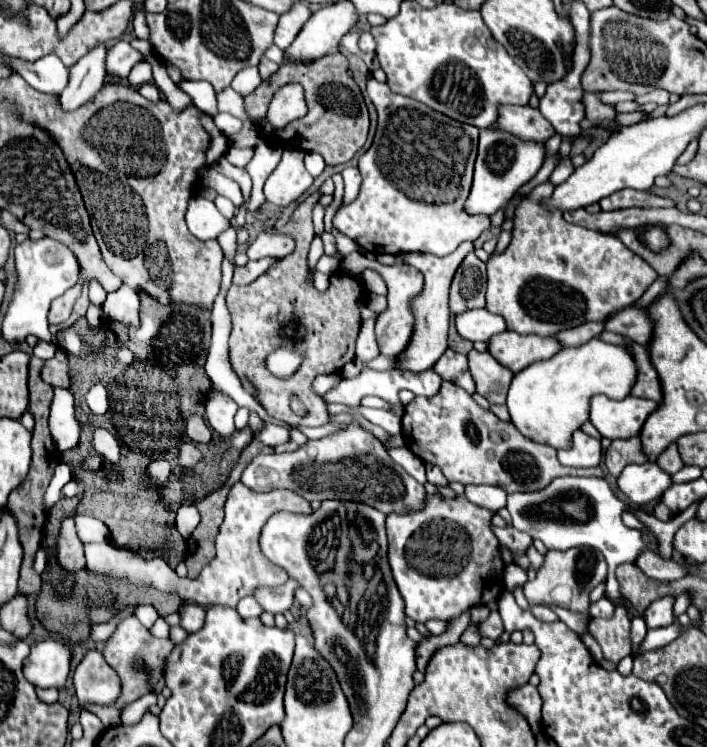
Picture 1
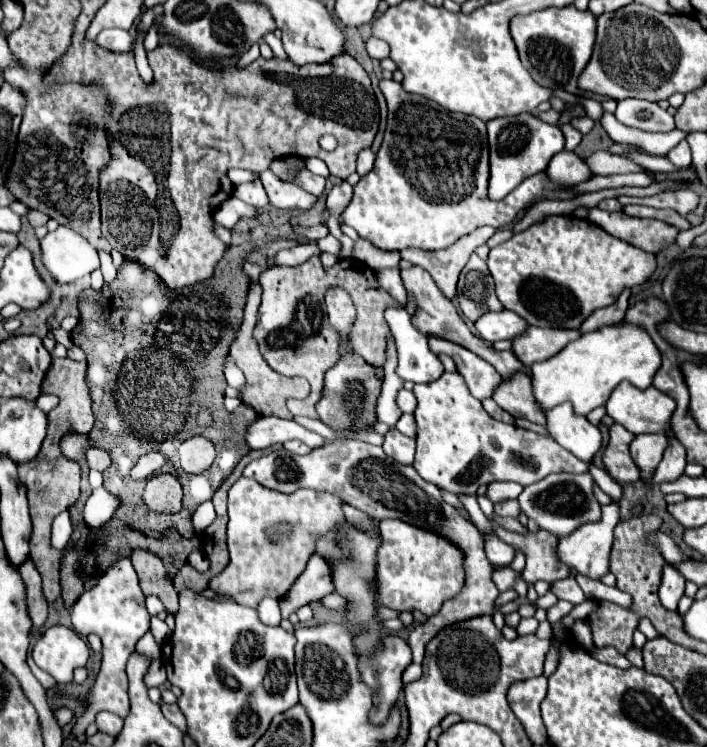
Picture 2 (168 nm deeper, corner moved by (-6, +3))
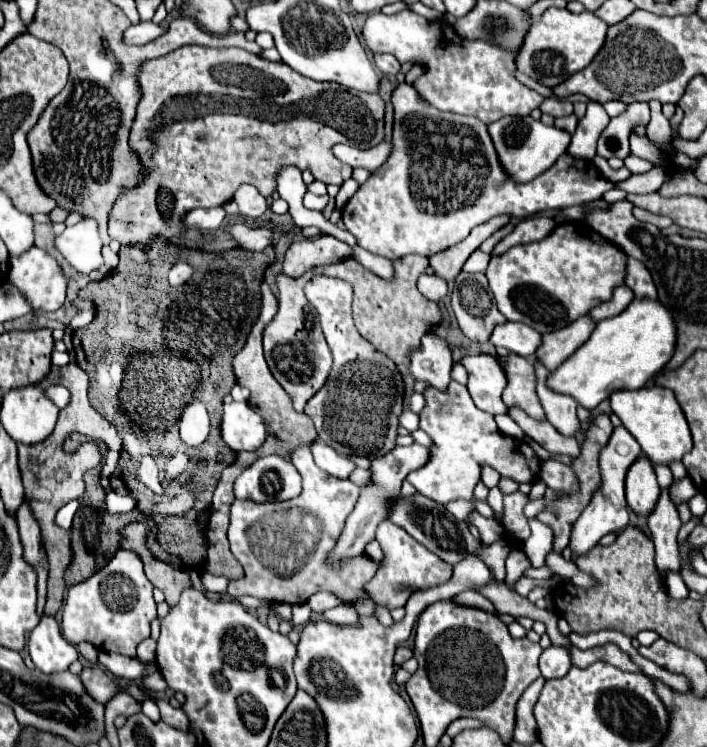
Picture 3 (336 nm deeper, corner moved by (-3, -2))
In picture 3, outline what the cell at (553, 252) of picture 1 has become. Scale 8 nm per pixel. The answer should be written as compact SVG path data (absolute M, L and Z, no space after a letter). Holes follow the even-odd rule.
M567 222L559 224L547 238L539 242L513 246L503 256L491 258L485 274L501 314L511 322L523 322L545 334L569 326L577 318L585 316L597 304L609 300L613 288L625 282L625 252L615 244L607 242L605 238L601 238L587 224Z

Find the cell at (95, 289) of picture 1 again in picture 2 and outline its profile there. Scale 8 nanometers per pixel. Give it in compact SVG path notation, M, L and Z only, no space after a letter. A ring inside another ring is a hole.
M104 251L98 252L100 256L100 270L104 275L104 283L112 283L114 277L116 277L116 267L112 263L112 257L110 253L104 253Z

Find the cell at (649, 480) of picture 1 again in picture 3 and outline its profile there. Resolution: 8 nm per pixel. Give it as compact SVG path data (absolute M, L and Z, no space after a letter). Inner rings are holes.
M663 386L639 388L639 390L617 390L611 394L611 408L621 418L623 426L643 448L643 454L651 462L667 466L673 460L681 460L691 450L691 432L683 410L675 398L675 392Z

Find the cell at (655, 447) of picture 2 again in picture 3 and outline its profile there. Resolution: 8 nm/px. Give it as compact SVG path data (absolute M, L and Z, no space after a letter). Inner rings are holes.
M641 456L629 468L625 492L627 492L627 504L637 516L651 516L661 490L659 490L653 466L645 456Z

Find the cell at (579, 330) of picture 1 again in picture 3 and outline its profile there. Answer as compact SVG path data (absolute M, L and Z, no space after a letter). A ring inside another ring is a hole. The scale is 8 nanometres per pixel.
M621 284L621 286L617 286L617 288L613 290L611 300L607 300L605 304L599 304L597 308L593 308L593 310L589 312L589 316L591 316L595 322L605 320L605 318L611 318L611 316L617 316L617 314L621 314L621 312L629 306L629 302L631 302L633 298L635 298L635 296L633 296L633 290L631 290L629 286L625 286L625 284Z

